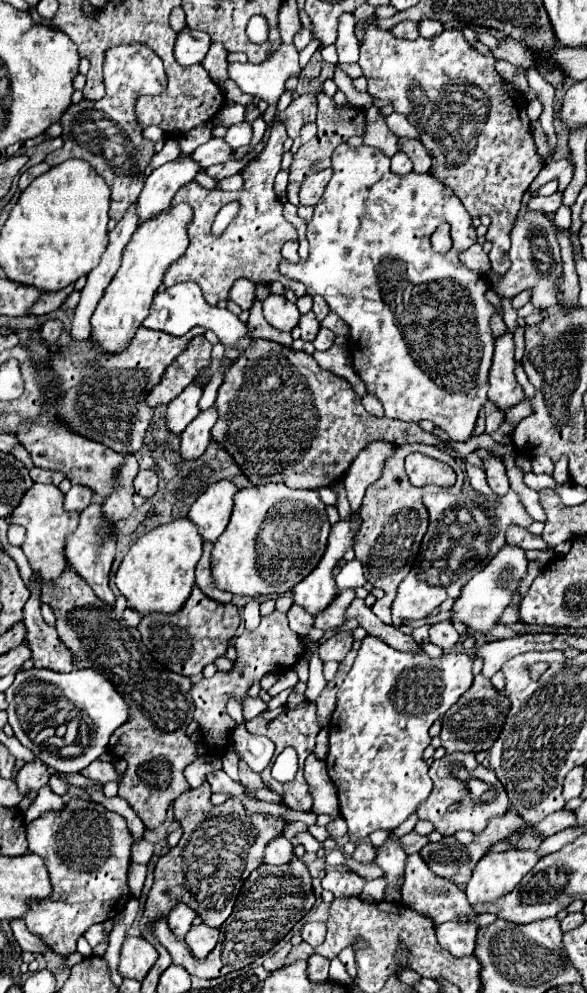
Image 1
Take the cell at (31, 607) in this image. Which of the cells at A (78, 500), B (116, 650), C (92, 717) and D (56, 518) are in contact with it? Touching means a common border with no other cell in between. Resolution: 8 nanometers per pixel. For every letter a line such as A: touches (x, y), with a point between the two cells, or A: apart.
A: apart
B: touches (66, 646)
C: touches (55, 669)
D: touches (29, 564)

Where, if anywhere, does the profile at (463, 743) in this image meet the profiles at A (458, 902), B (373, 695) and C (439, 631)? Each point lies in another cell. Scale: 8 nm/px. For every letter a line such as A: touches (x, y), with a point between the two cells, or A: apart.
A: apart
B: touches (459, 696)
C: apart

